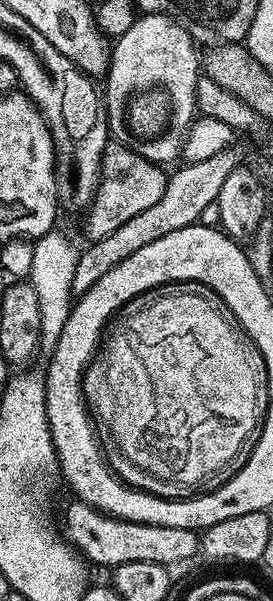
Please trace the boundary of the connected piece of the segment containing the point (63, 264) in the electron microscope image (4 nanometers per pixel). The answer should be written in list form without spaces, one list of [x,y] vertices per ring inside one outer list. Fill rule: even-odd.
[[[60,230],[48,232],[46,236],[36,237],[33,244],[29,283],[35,286],[35,295],[39,298],[39,314],[41,315],[40,351],[52,354],[59,342],[59,334],[63,334],[63,326],[67,326],[69,311],[75,303],[73,283],[75,282],[75,266],[79,248],[76,248]]]

